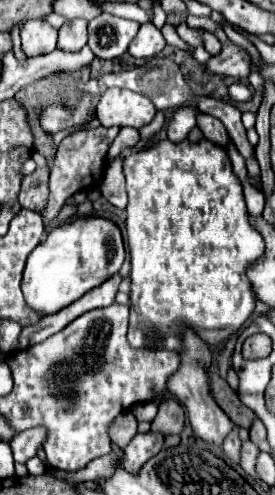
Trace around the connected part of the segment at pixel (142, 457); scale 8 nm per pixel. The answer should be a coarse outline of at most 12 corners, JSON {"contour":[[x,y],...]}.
{"contour":[[136,434],[122,450],[122,468],[140,468],[160,452],[164,436]]}

